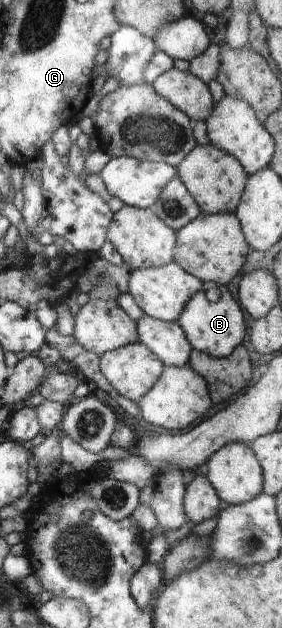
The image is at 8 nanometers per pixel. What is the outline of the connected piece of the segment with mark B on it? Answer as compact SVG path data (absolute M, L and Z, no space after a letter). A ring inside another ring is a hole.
M212 282L203 283L202 289L186 303L177 324L184 330L193 349L215 358L228 357L246 333L242 307L234 300L227 285Z

